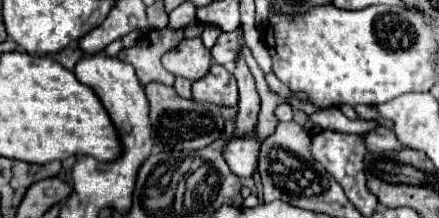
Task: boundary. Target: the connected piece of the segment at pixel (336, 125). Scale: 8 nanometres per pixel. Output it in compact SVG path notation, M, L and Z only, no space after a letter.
M325 108L319 110L315 114L309 116L313 120L313 124L321 126L321 128L329 128L329 130L337 130L337 132L351 132L351 134L365 134L375 130L377 126L381 126L379 120L361 120L361 118L347 118L345 114L341 114L337 108Z

